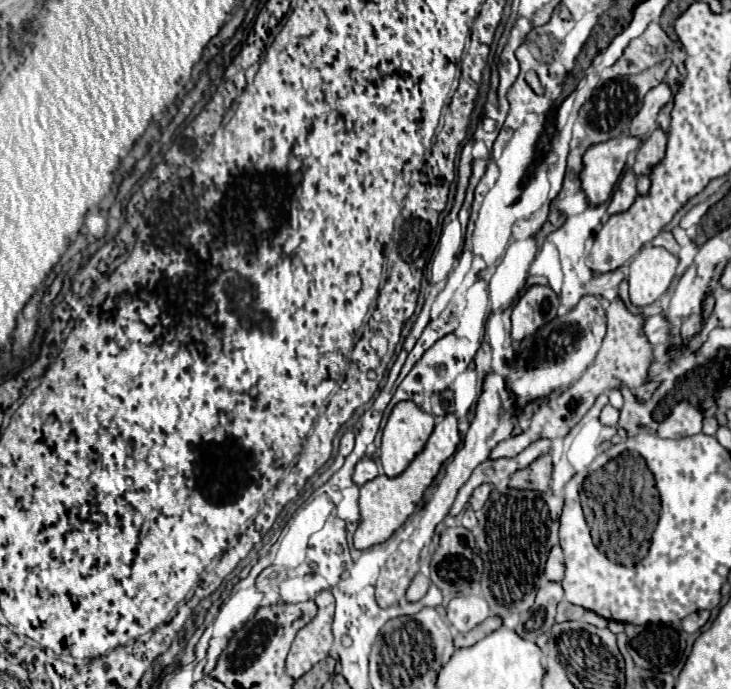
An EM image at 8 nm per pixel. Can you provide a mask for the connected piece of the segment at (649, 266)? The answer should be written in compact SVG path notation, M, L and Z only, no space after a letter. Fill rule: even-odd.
M646 247L630 261L630 303L646 307L658 301L676 277L678 257L662 247Z

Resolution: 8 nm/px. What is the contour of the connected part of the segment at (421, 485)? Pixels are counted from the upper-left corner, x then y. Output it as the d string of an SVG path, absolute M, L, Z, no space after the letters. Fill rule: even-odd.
M448 413L442 423L438 423L426 443L426 447L422 449L422 453L418 453L418 457L414 457L414 461L406 467L406 473L402 473L402 477L386 477L386 475L378 475L374 481L368 481L366 485L360 487L360 525L354 533L354 547L356 549L370 549L372 545L384 543L390 539L390 535L404 525L404 521L414 513L416 505L422 501L426 489L432 485L432 481L436 479L436 475L440 473L442 465L458 451L460 447L460 431L458 431L458 419Z

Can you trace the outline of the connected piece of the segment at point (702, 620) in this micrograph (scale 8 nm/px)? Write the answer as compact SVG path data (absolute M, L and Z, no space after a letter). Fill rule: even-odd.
M698 611L698 613L692 613L690 617L686 617L682 621L682 627L686 633L696 633L698 629L702 629L706 625L708 619L710 619L710 611Z

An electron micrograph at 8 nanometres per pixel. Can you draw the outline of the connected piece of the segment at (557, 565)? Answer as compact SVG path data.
M556 545L550 555L548 555L548 563L546 563L546 577L550 581L560 581L564 577L564 553L562 547Z

